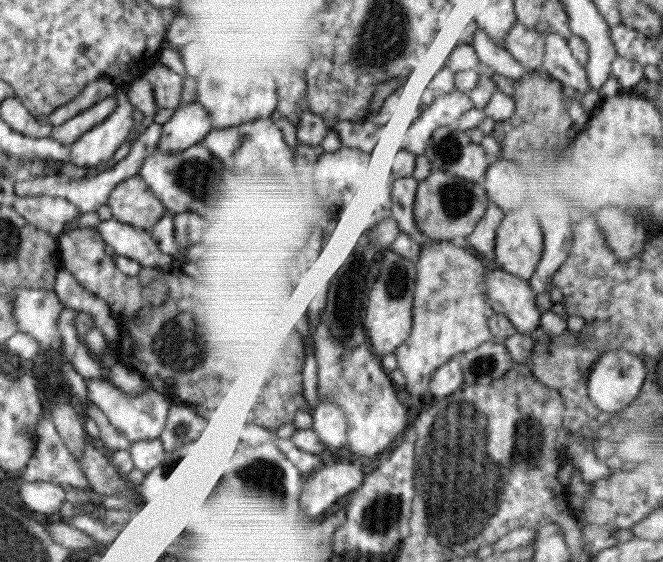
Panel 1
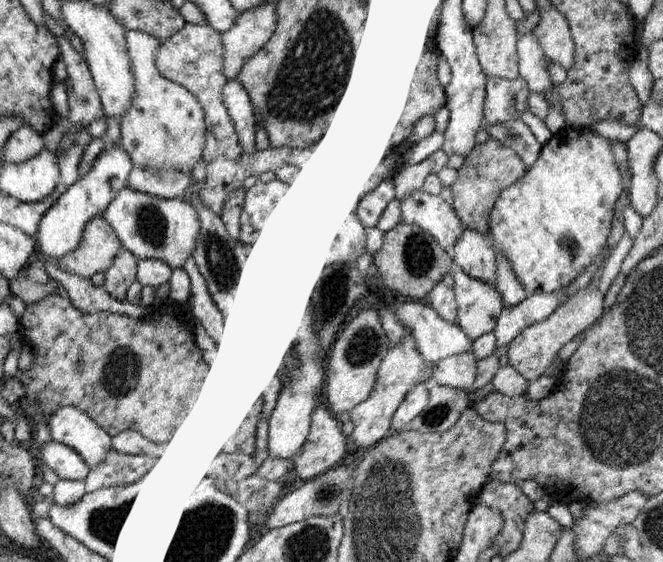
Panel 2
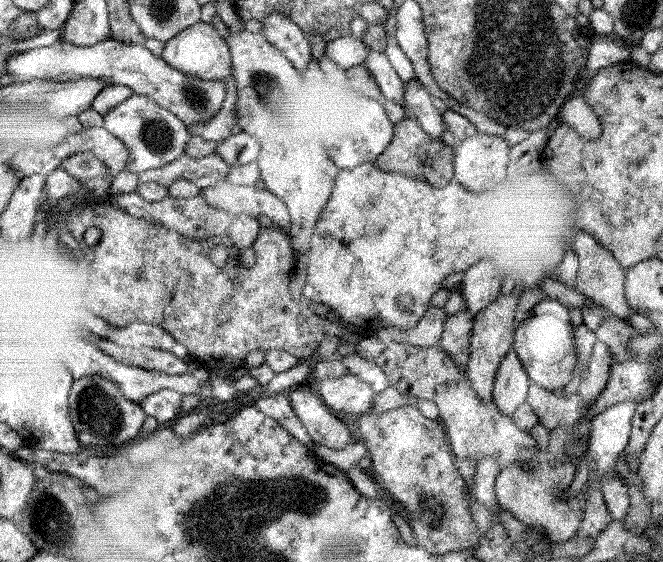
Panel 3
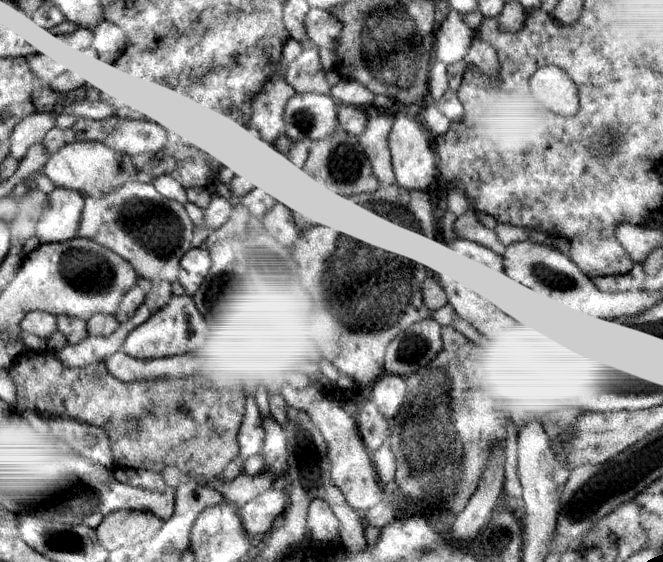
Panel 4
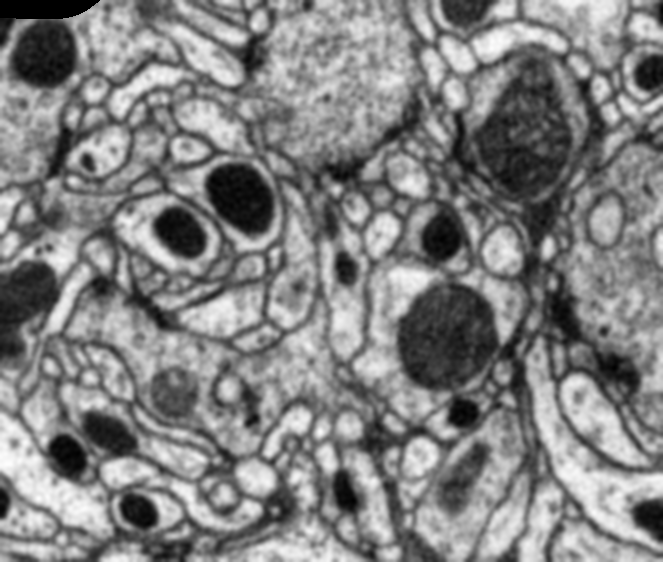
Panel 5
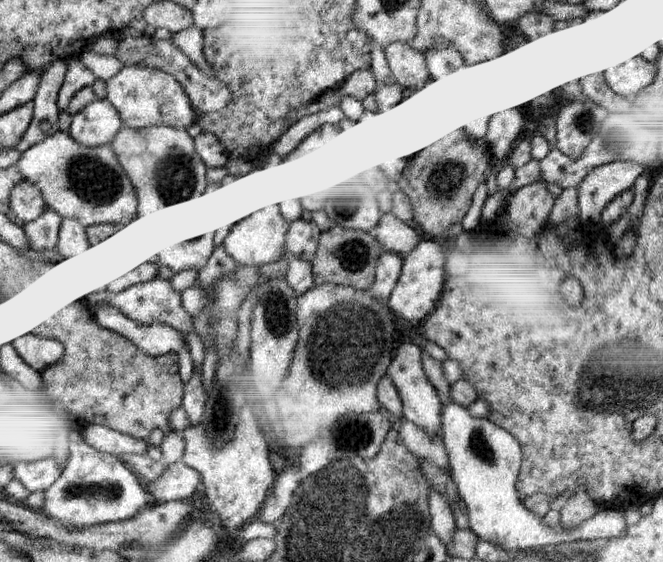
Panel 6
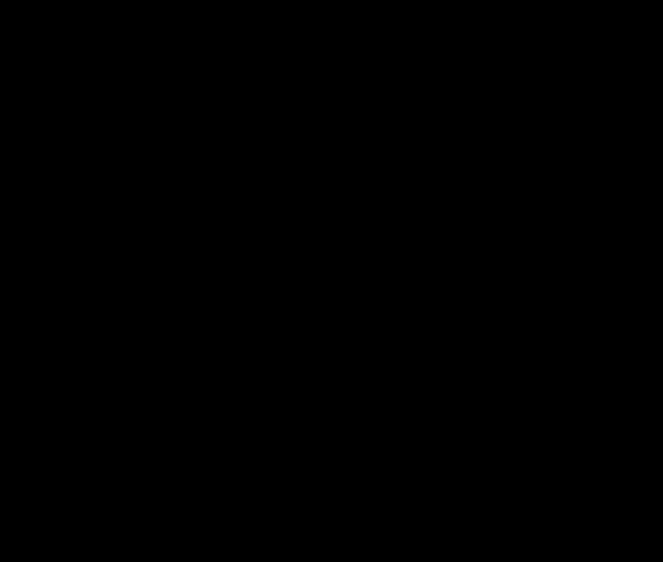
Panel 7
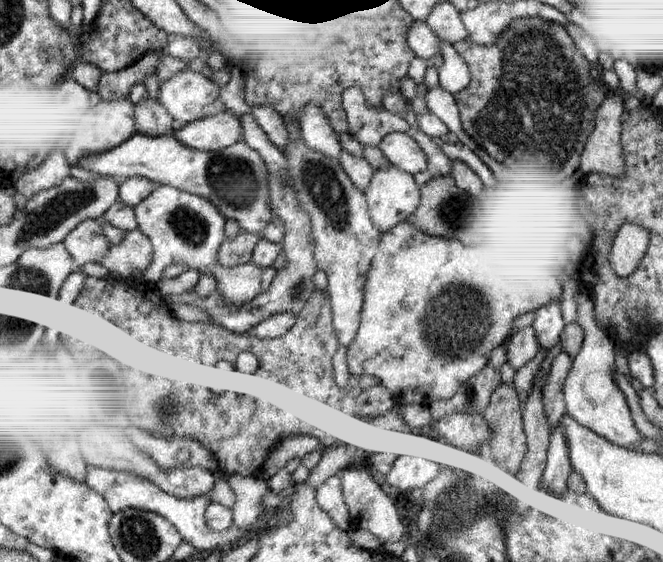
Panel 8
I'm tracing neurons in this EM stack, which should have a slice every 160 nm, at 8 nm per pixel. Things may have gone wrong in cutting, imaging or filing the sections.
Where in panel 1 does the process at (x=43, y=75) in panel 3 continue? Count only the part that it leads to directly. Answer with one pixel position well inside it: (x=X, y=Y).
(x=256, y=151)

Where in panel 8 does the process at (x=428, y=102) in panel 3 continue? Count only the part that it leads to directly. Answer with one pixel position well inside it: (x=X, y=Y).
(x=465, y=180)

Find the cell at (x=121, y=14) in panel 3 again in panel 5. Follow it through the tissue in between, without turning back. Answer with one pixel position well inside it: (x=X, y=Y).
(x=150, y=149)

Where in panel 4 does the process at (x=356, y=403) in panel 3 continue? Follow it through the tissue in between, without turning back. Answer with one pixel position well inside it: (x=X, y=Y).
(x=390, y=392)

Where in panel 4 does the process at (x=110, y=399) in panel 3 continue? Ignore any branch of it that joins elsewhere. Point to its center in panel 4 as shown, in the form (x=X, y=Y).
(x=163, y=551)

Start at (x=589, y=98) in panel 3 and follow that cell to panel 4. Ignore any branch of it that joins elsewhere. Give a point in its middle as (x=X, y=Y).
(x=644, y=91)

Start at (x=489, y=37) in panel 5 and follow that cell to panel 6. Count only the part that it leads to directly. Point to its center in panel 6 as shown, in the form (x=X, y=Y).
(x=446, y=66)

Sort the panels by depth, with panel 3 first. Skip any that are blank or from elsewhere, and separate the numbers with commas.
3, 8, 5, 4, 6, 1, 2

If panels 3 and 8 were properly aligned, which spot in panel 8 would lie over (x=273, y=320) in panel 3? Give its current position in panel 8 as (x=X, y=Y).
(x=321, y=389)

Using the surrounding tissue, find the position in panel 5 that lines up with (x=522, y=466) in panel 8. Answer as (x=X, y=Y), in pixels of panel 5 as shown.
(x=517, y=471)

